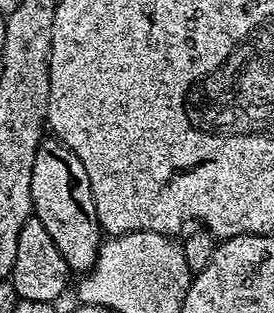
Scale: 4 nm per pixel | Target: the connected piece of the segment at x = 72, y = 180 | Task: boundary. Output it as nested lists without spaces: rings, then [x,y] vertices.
[[[48,137],[41,142],[34,157],[34,173],[30,177],[30,193],[32,194],[32,210],[34,217],[42,221],[46,233],[50,233],[50,241],[62,253],[62,261],[66,261],[69,272],[87,273],[96,263],[102,242],[102,232],[98,213],[94,205],[94,193],[90,189],[90,177],[86,177],[86,169],[82,161],[66,145],[62,145],[55,137]]]

